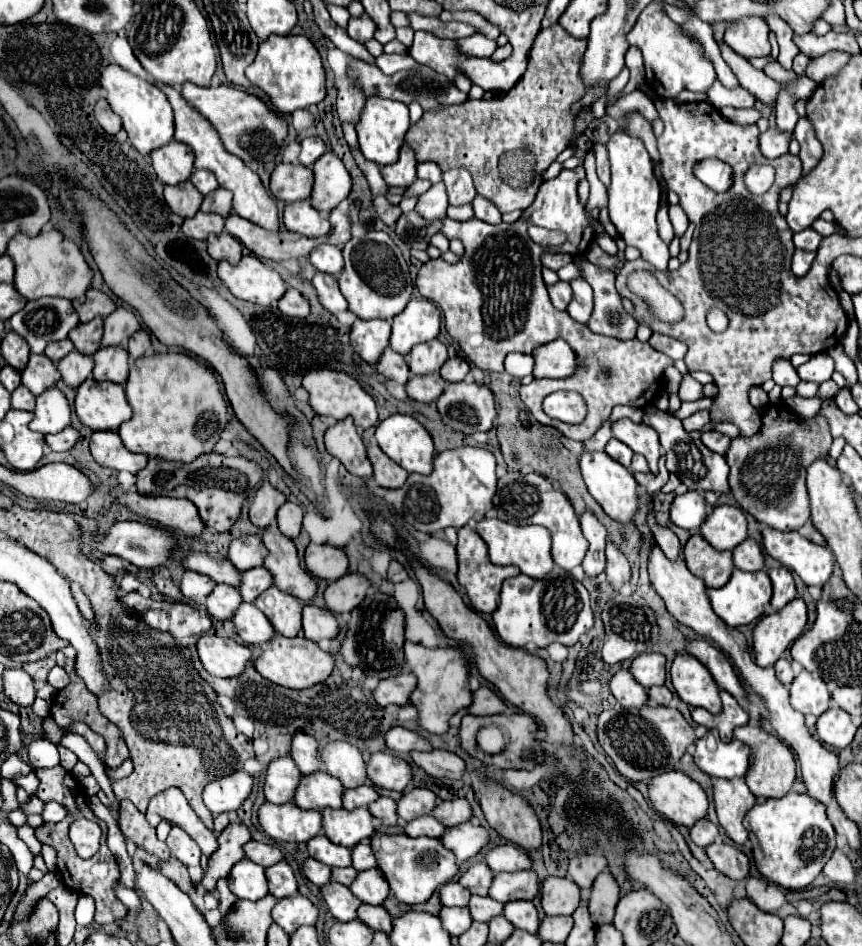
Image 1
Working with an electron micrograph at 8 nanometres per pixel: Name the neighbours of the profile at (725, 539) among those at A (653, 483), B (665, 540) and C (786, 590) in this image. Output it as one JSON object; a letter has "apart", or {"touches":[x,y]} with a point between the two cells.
{"A":"apart","B":"apart","C":"apart"}

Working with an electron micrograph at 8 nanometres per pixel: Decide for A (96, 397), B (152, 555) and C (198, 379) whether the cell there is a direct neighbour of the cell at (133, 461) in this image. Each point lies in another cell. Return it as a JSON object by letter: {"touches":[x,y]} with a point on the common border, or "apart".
{"A":{"touches":[105,430]},"B":"apart","C":{"touches":[130,450]}}

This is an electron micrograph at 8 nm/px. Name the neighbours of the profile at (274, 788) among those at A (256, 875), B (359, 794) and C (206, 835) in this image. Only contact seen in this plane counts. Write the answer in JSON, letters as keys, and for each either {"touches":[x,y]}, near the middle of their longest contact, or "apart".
{"A":"apart","B":"apart","C":"apart"}

